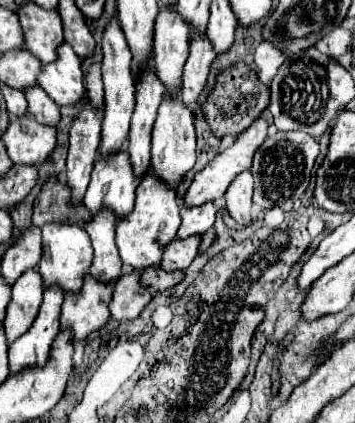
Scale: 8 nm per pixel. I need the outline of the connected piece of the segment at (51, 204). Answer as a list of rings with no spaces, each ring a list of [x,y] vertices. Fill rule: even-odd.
[[[48,180],[34,202],[32,224],[42,228],[46,222],[54,222],[54,224],[70,224],[84,228],[90,222],[90,218],[92,216],[88,214],[84,204],[72,206],[68,198],[68,188],[62,182]]]

